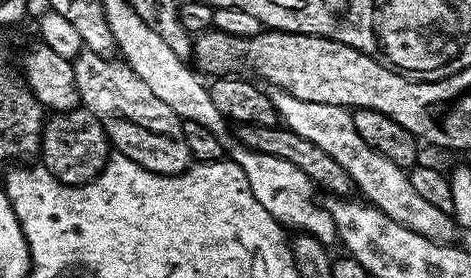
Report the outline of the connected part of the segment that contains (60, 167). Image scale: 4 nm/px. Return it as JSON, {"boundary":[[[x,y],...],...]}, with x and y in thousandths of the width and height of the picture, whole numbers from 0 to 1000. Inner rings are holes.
{"boundary":[[[161,385],[136,406],[117,399],[91,439],[87,590],[130,658],[140,665],[189,658],[223,601],[227,568],[238,547],[240,525],[227,500],[223,457],[214,457],[197,399],[174,385]]]}

